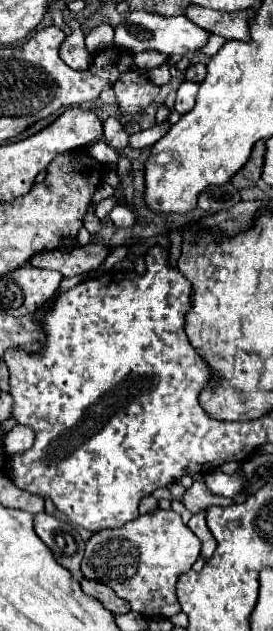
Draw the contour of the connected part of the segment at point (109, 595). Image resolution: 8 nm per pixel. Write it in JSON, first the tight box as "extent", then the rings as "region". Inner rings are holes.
{"extent":[81,578,129,614],"region":[[[83,578],[81,588],[85,594],[97,598],[109,612],[113,612],[113,614],[127,614],[129,612],[129,604],[125,600],[121,600],[119,596],[115,596],[115,592],[111,592],[111,588],[107,588],[105,584]]]}

